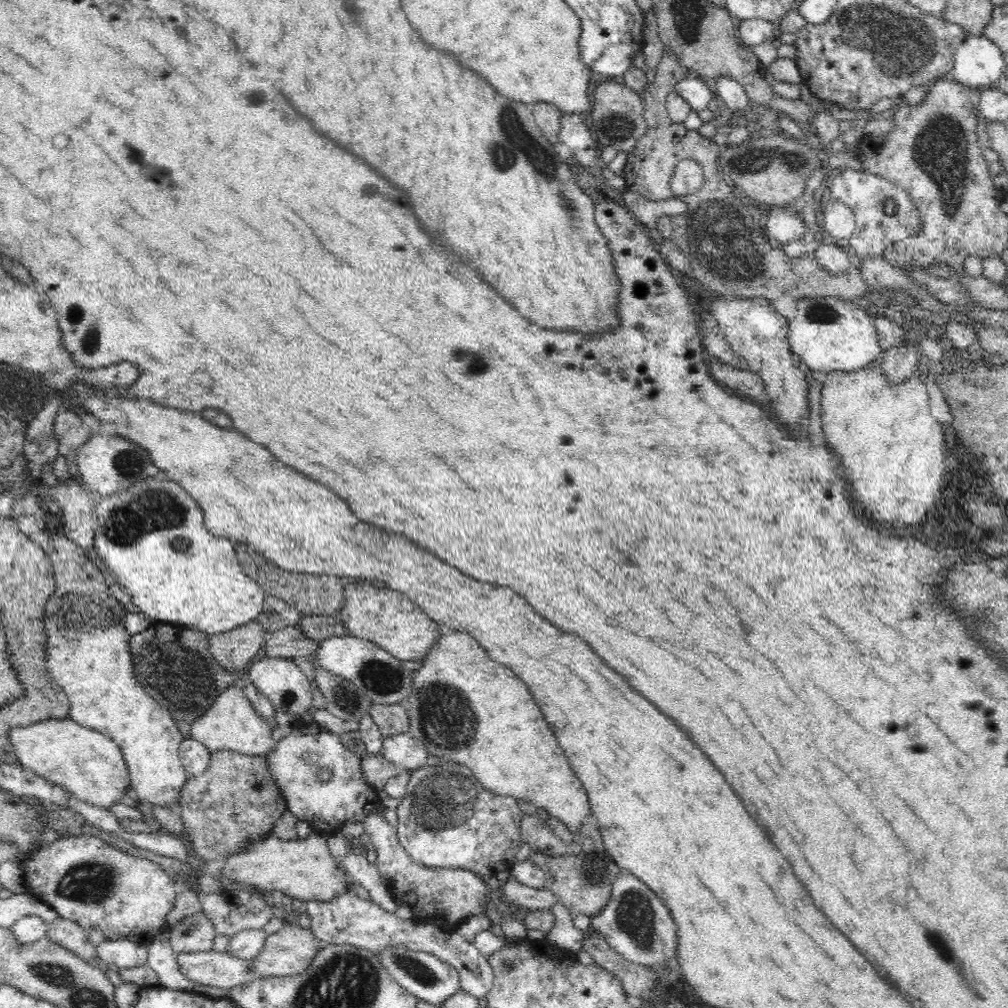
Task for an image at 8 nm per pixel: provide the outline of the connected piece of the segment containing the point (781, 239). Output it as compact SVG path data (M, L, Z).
M792 205L787 207L772 206L769 209L767 223L763 229L766 236L772 236L781 245L788 245L806 236L806 224L802 214Z

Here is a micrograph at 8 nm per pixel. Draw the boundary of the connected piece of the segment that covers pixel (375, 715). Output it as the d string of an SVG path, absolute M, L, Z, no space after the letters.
M373 703L369 714L379 726L382 736L389 737L405 733L410 728L409 716L405 704L380 704Z

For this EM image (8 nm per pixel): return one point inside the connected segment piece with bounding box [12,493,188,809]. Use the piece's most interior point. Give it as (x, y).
(87, 642)

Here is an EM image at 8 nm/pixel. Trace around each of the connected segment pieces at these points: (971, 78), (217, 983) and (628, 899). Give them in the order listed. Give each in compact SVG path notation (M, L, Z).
M970 35L955 53L954 80L973 91L994 87L1007 65L1002 50L984 36Z
M214 949L199 953L178 953L180 971L193 983L228 990L252 978L251 961L236 958L228 951Z
M622 871L618 875L618 878L613 882L608 904L589 919L589 928L594 933L602 936L620 956L633 962L633 964L653 967L657 966L657 964L662 964L662 962L668 962L668 960L672 960L677 956L676 944L678 944L678 936L676 936L676 924L674 924L674 920L672 920L672 916L668 912L668 907L657 894L654 894L654 891L649 886L646 886L631 872Z

